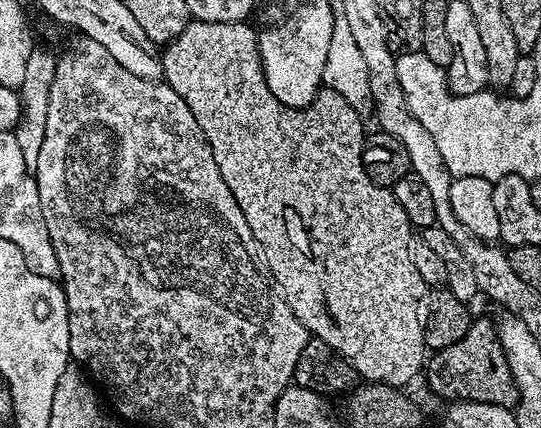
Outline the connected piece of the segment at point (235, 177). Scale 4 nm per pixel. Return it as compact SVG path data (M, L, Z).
M190 20L188 27L179 34L174 41L170 41L164 46L163 52L160 54L162 61L162 71L164 73L163 80L166 85L170 85L175 91L175 95L179 95L179 99L183 99L187 103L187 107L191 107L191 115L195 115L195 123L199 123L199 127L203 131L203 135L207 139L209 146L213 148L215 155L215 163L219 167L219 175L223 175L223 183L227 183L227 187L231 187L231 195L235 195L235 203L239 203L239 211L243 211L243 219L247 219L247 227L251 227L251 235L255 235L255 239L261 245L261 253L265 257L265 261L269 264L269 273L273 276L277 283L278 289L281 290L281 296L285 298L285 302L291 307L291 311L299 319L299 323L303 323L303 327L314 338L322 340L327 347L331 348L347 362L355 371L358 378L364 379L369 383L378 385L392 385L394 387L405 387L408 381L413 381L416 377L422 376L423 370L427 364L427 350L425 348L425 322L423 320L423 302L427 296L427 286L423 275L419 271L415 271L415 263L413 262L413 254L411 252L411 238L414 236L415 230L413 224L407 219L407 214L403 212L403 207L399 207L399 199L395 199L392 188L375 183L367 175L367 171L363 167L363 159L361 152L365 150L365 138L367 136L367 128L363 122L362 114L355 111L355 107L351 107L351 103L347 103L347 99L343 99L343 95L339 95L333 89L328 87L322 88L318 92L317 97L305 109L288 109L287 106L281 105L279 99L275 99L275 95L271 95L271 91L265 82L263 75L263 67L261 66L261 57L257 53L257 31L252 24L245 21L228 21L227 23L215 23L214 21Z

